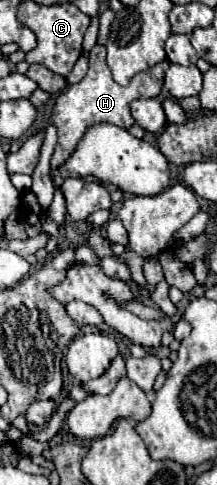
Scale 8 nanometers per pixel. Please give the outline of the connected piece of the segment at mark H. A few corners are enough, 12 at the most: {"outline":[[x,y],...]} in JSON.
{"outline":[[105,46],[89,52],[87,76],[57,96],[51,120],[59,168],[89,128],[135,124],[129,104],[155,98],[169,60],[111,78]]}

